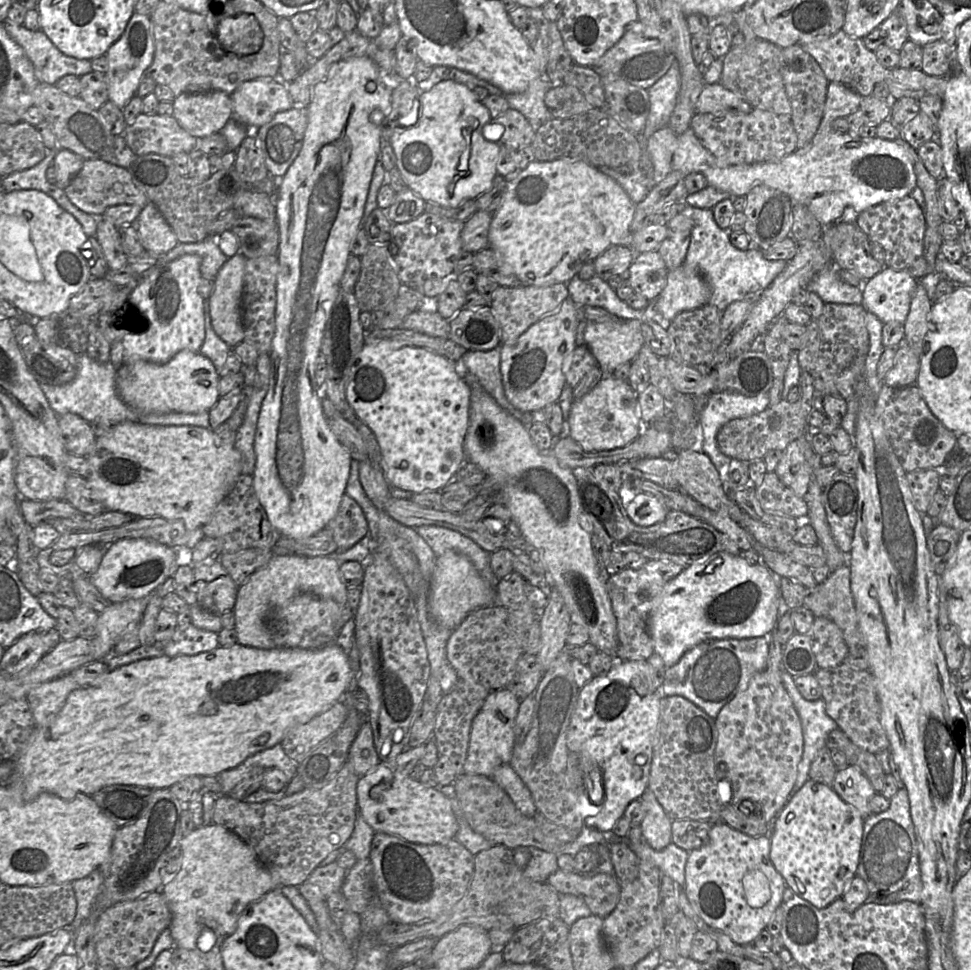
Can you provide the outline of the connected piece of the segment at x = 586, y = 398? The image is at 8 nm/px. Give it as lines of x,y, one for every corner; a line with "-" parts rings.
604,376
588,393
573,400
563,434
572,438
584,451
598,452
622,448
632,442
642,431
637,401
637,390
628,381

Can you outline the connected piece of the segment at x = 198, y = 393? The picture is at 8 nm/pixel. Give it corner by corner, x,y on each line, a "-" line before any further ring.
184,349
166,363
125,362
117,368
116,386
120,398
141,414
196,414
209,411
220,399
219,380
219,373
209,358

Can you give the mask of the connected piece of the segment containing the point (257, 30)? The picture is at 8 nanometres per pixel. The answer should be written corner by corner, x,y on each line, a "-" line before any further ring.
247,13
222,18
216,36
224,50
238,56
256,53
263,43
263,31
258,21

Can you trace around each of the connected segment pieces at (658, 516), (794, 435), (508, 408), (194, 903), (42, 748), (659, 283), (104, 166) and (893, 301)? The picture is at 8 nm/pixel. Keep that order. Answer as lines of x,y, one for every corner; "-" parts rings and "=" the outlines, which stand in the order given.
638,492
625,504
625,511
634,524
648,527
664,521
669,510
657,497
=
800,398
795,403
781,400
778,404
768,406
756,415
731,420
717,433
718,448
727,457
747,463
763,459
771,450
783,452
792,441
804,436
812,409
812,404
803,403
803,399
=
501,344
488,351
467,350
460,358
459,366
476,376
481,386
503,410
525,426
531,426
533,424
532,416
516,409
504,394
500,360
=
211,823
195,828
180,841
182,865
176,876
162,886
161,893
165,897
171,912
169,931
174,946
194,950
197,939
205,930
212,930
217,937
228,937
237,928
238,920
243,911
253,902
262,898
269,891
281,888
277,885
269,871
258,861
255,851
239,836
222,825
=
235,643
228,647
218,646
214,650
197,655
180,655
142,659
111,670
92,681
89,685
72,691
62,708
47,725
35,726
31,736
14,758
16,770
11,783
16,782
22,799
30,801
43,792
49,792
63,799
73,799
78,793
92,795
110,785
135,785
151,790
169,788
188,776
210,776
232,769
248,757
280,744
287,729
309,722
337,703
346,691
352,678
352,669
346,652
336,643
320,649
277,647
259,649
=
656,250
636,253
627,272
621,274
621,277
622,280
628,278
634,292
639,292
651,302
664,289
667,273
665,262
=
100,159
85,160
81,170
64,188
64,192
72,204
92,215
102,215
113,205
129,204
143,208
150,203
149,198
136,184
127,168
=
884,267
868,281
861,281
861,304
883,324
903,325
909,314
918,282
905,271

